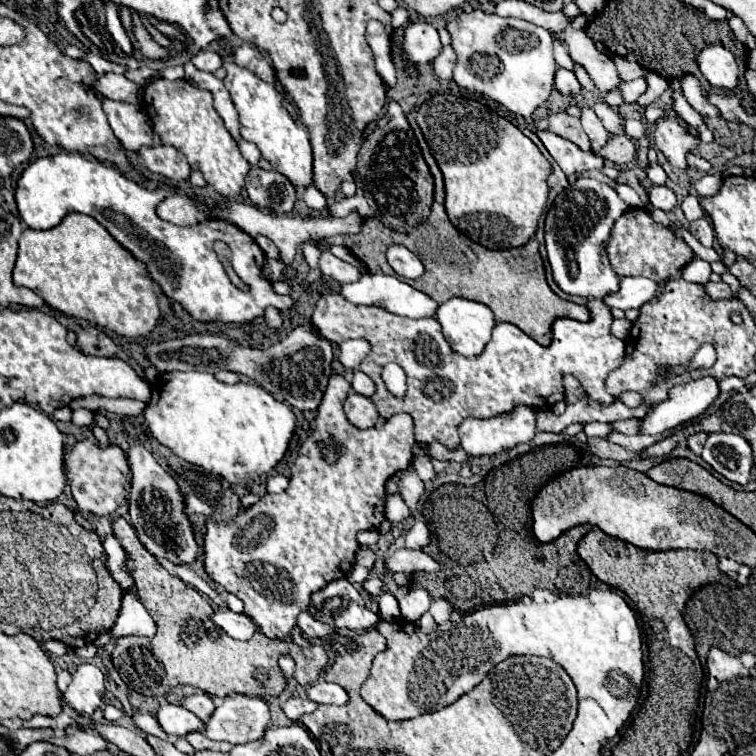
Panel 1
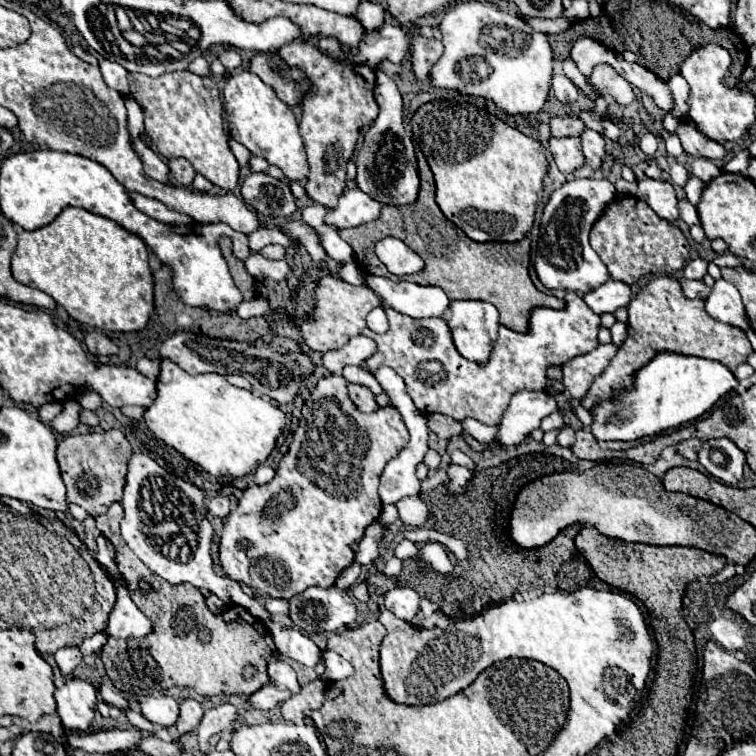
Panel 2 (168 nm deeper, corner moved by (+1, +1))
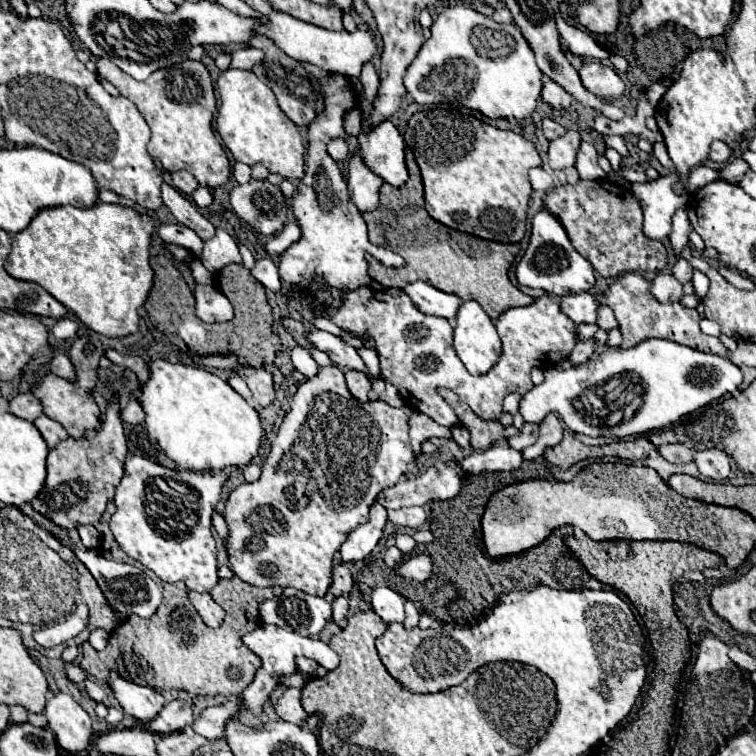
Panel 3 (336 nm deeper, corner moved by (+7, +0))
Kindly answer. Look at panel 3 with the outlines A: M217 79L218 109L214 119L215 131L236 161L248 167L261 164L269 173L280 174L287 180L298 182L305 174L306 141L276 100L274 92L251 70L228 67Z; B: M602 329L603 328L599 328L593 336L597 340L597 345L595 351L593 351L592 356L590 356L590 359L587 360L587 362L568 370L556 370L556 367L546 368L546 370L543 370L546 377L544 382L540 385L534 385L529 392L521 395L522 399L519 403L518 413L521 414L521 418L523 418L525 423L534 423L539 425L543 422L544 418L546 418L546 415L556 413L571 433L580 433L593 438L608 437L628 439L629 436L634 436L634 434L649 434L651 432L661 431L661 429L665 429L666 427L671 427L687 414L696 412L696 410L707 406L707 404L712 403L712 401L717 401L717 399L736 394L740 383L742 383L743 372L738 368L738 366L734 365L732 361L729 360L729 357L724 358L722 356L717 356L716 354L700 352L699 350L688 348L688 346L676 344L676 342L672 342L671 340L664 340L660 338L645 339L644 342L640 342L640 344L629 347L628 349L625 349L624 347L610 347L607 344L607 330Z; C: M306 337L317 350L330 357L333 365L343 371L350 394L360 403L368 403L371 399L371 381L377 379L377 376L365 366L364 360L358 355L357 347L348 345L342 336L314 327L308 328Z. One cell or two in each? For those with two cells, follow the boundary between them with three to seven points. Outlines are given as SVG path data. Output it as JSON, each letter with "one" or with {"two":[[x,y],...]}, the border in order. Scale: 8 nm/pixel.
{"A":"one","B":"one","C":{"two":[[342,370],[344,368],[359,370],[371,380]]}}

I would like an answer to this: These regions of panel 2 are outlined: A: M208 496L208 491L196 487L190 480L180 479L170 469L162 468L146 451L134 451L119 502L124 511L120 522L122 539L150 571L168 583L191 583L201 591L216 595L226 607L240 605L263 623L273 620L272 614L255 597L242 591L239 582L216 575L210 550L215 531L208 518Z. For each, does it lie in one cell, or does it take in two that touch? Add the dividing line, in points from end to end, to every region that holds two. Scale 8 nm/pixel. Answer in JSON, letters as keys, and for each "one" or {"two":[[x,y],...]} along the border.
{"A":"one"}

